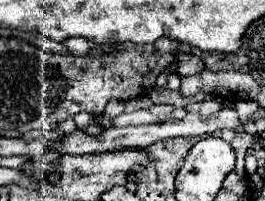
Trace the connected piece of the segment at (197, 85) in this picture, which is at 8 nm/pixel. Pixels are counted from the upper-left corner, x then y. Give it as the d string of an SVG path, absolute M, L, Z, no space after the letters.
M193 75L193 77L181 77L181 93L183 95L197 95L199 91L205 91L205 83L201 79L201 75Z

